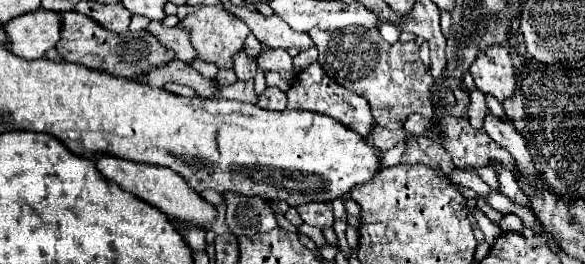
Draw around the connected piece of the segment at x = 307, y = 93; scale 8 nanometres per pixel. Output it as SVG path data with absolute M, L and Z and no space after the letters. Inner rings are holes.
M311 63L305 71L301 71L297 75L293 87L289 87L289 91L287 91L287 99L289 99L289 103L287 103L289 109L303 109L303 111L315 111L315 113L329 115L329 117L341 121L345 127L357 131L363 137L367 137L371 133L373 115L371 115L371 111L367 107L367 99L339 87L333 79L329 79L323 73L319 63Z

